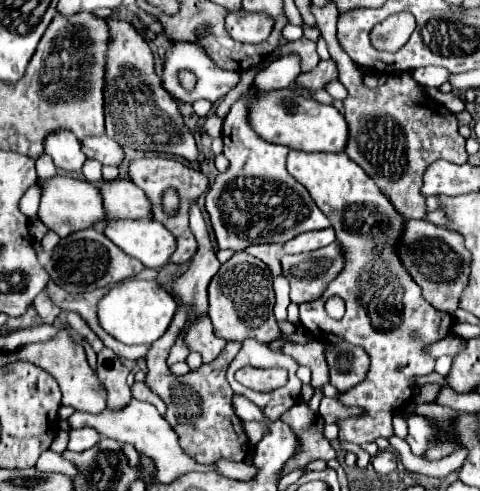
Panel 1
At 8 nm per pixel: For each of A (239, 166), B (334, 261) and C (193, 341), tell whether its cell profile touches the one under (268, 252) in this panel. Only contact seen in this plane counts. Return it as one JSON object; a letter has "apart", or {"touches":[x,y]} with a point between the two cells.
{"A":{"touches":[262,243]},"B":{"touches":[280,263]},"C":"apart"}

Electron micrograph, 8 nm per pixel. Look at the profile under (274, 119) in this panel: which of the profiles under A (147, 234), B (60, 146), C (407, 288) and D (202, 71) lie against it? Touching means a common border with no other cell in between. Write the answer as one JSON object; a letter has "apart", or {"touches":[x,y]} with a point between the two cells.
{"A":"apart","B":"apart","C":{"touches":[317,152]},"D":"apart"}

